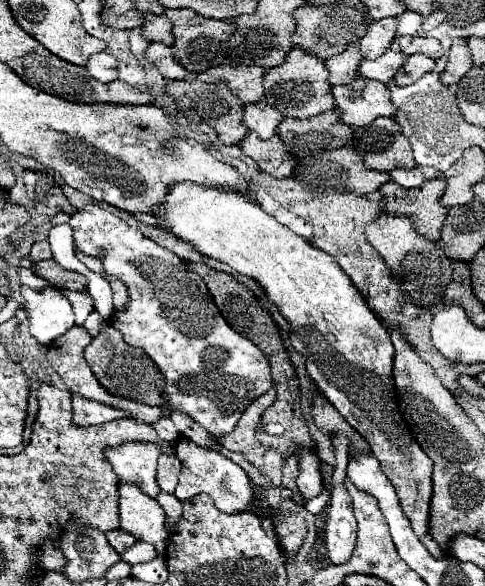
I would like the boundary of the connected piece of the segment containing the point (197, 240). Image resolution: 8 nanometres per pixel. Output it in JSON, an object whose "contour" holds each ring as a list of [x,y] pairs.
{"contour":[[[181,182],[181,184],[169,184],[165,202],[157,204],[151,212],[167,232],[171,232],[175,238],[187,242],[193,246],[195,252],[215,258],[227,266],[231,266],[235,272],[253,278],[267,294],[267,298],[279,308],[283,318],[289,322],[289,340],[291,346],[303,354],[305,368],[317,388],[325,394],[325,398],[337,408],[337,412],[369,442],[373,456],[381,462],[381,468],[389,482],[393,484],[401,508],[405,516],[409,518],[413,532],[421,540],[421,544],[429,550],[431,556],[445,556],[439,544],[433,540],[429,532],[429,504],[431,504],[431,472],[433,472],[433,460],[423,452],[423,448],[413,440],[413,434],[409,432],[409,426],[405,426],[401,410],[397,408],[397,392],[393,384],[393,344],[387,328],[381,324],[381,320],[369,310],[363,294],[357,290],[357,286],[351,282],[351,278],[343,272],[343,268],[335,262],[333,256],[327,252],[319,252],[313,248],[305,238],[293,234],[289,228],[279,224],[273,216],[263,212],[255,202],[247,200],[239,192],[229,192],[229,188],[205,188],[203,184],[193,182]]]}

